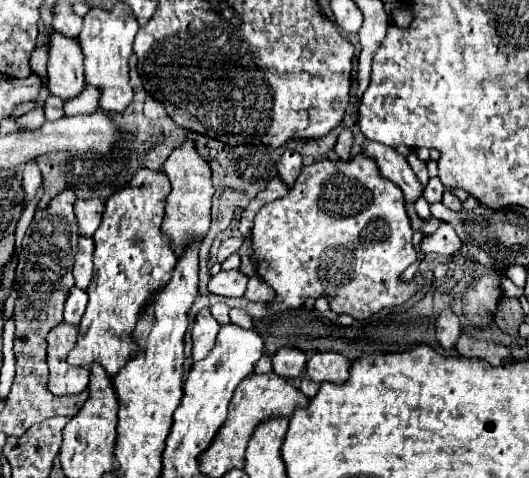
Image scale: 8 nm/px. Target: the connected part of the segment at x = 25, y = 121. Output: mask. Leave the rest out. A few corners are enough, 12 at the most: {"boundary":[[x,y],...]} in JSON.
{"boundary":[[43,90],[35,100],[35,108],[19,118],[19,122],[33,130],[45,122],[43,104],[49,90]]}

